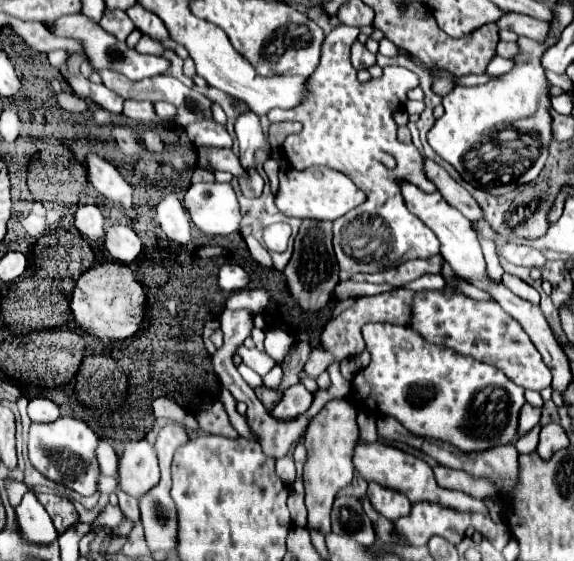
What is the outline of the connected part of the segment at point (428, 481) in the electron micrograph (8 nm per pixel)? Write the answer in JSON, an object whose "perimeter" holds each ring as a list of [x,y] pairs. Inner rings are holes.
{"perimeter":[[[358,439],[356,447],[354,447],[354,467],[366,481],[376,481],[376,483],[386,485],[390,489],[398,489],[398,491],[406,493],[406,497],[410,497],[412,503],[416,503],[416,501],[434,501],[434,503],[440,503],[440,505],[446,505],[446,507],[452,507],[452,509],[458,509],[458,511],[486,513],[480,499],[466,497],[464,493],[438,487],[438,483],[434,481],[432,469],[424,459],[420,459],[416,455],[410,455],[406,451],[400,451],[392,445],[384,445],[382,441],[366,443],[366,441]]]}

